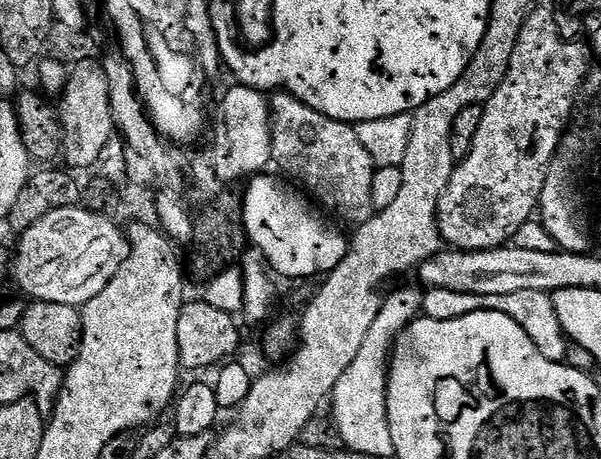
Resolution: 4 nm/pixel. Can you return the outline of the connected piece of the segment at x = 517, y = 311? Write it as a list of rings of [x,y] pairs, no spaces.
[[[434,287],[424,291],[422,311],[427,318],[434,321],[450,321],[458,317],[466,317],[475,311],[506,313],[506,317],[518,321],[518,325],[522,325],[522,329],[526,329],[530,341],[534,341],[538,353],[542,353],[542,357],[546,357],[546,361],[563,363],[569,358],[567,355],[570,340],[562,329],[562,321],[558,321],[558,313],[554,309],[552,295],[547,291],[527,291],[526,293],[506,293],[505,295],[471,295]]]

